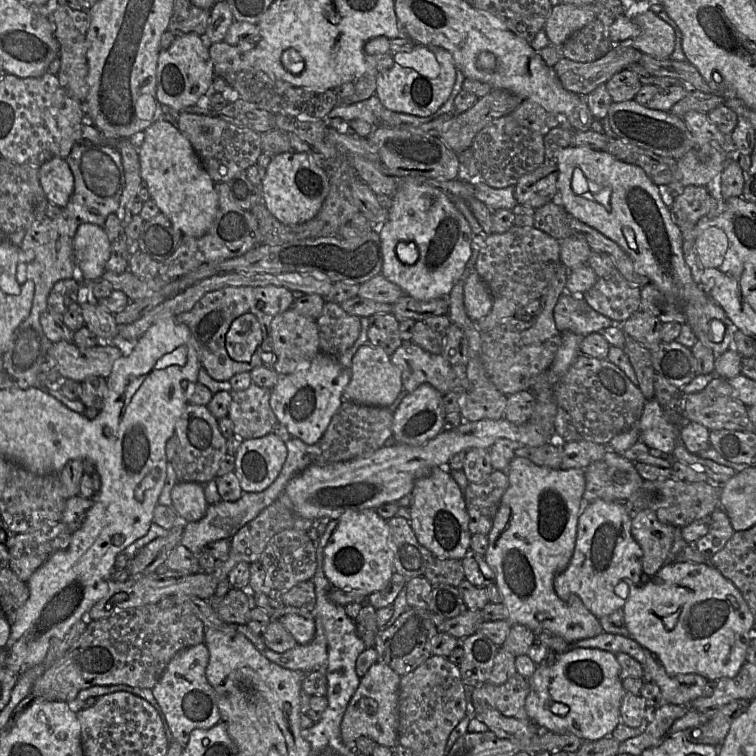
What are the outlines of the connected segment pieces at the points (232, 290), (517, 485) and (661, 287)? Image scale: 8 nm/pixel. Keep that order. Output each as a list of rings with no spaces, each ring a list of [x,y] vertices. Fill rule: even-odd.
[[[228,286],[206,293],[191,310],[181,313],[177,319],[188,326],[198,345],[198,355],[203,368],[215,380],[229,381],[241,372],[250,372],[257,367],[273,368],[276,357],[270,337],[272,319],[291,308],[295,299],[292,292],[281,286]],[[242,314],[254,314],[261,327],[262,342],[248,362],[232,359],[225,346],[226,334],[232,322]]]
[[[515,456],[506,472],[509,486],[501,498],[492,528],[487,535],[489,546],[484,559],[494,571],[494,584],[501,592],[502,603],[508,611],[507,622],[511,626],[524,625],[536,634],[551,633],[569,644],[600,635],[604,631],[599,620],[584,607],[577,596],[571,595],[567,601],[563,601],[554,590],[555,577],[567,568],[574,552],[578,519],[584,507],[584,470],[541,467],[526,458]]]
[[[573,145],[558,151],[556,166],[558,200],[565,211],[617,243],[631,257],[636,271],[647,277],[651,284],[679,306],[697,340],[709,347],[715,357],[733,348],[733,335],[739,329],[693,279],[683,255],[683,235],[665,203],[665,192],[646,175],[643,169],[617,159],[605,150]],[[603,190],[610,190],[609,210],[592,198],[592,193],[601,193]]]

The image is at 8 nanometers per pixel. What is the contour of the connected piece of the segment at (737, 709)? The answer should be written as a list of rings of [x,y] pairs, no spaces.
[[[735,700],[725,704],[702,726],[695,729],[688,740],[697,744],[719,747],[727,736],[733,720],[746,709],[749,702]]]

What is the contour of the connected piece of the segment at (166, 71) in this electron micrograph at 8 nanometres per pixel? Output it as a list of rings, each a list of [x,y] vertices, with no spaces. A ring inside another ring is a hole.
[[[196,33],[178,36],[168,48],[159,52],[156,98],[164,108],[181,111],[198,102],[212,84],[215,75],[207,42]]]

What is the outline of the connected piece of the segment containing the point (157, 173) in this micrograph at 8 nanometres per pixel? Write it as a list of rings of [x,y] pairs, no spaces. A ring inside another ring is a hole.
[[[161,118],[142,133],[136,146],[142,181],[160,212],[183,235],[204,235],[215,219],[218,194],[215,182],[203,167],[188,138],[176,125]]]

